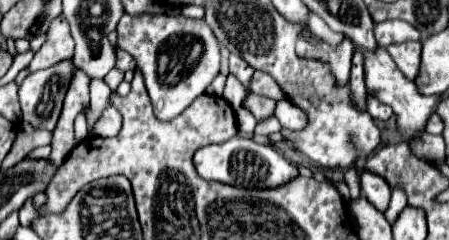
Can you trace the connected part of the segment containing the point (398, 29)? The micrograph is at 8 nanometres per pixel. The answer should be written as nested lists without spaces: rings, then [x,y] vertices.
[[[400,19],[378,23],[374,29],[374,35],[380,47],[388,47],[394,43],[404,43],[404,41],[420,41],[420,31]]]

